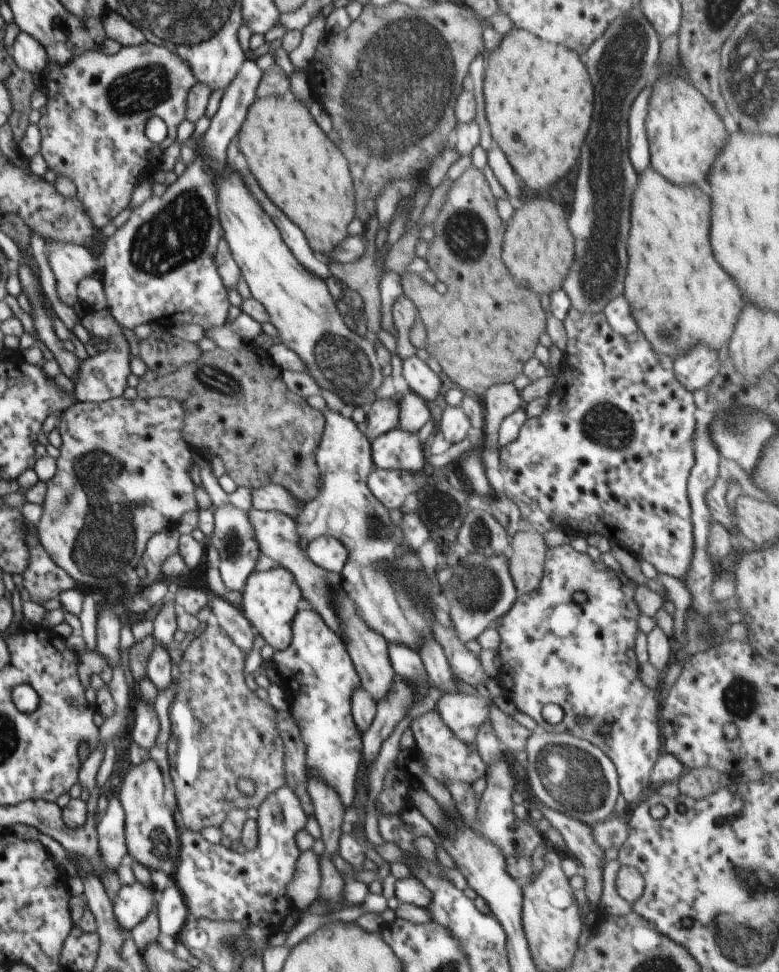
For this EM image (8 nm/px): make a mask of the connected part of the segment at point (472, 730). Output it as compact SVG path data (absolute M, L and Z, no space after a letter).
M498 678L490 679L483 696L446 692L437 700L436 710L460 740L468 744L474 743L479 728L489 719L489 704L502 692Z

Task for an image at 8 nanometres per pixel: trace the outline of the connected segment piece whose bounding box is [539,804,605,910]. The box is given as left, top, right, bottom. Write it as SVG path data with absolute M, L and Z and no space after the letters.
M541 804L539 810L543 818L550 820L552 827L563 836L565 842L563 854L572 856L580 865L581 873L585 877L583 890L587 900L600 910L605 850L595 841L592 826Z

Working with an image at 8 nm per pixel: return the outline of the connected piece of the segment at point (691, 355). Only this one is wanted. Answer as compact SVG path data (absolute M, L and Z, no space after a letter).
M695 343L694 347L673 361L674 374L678 382L694 395L712 382L720 367L718 352L703 347L701 343Z

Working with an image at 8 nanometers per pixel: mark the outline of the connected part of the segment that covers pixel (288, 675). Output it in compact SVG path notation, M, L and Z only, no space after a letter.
M314 609L299 610L292 630L290 646L275 651L272 660L306 747L307 775L309 778L318 775L334 787L350 817L356 774L363 754L362 734L353 719L351 696L361 686L361 680L343 640Z

